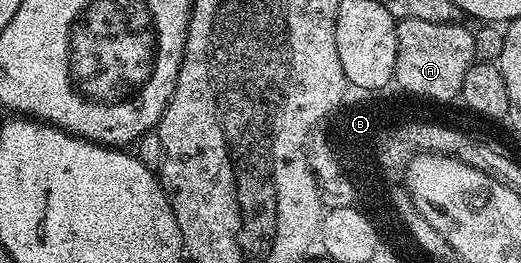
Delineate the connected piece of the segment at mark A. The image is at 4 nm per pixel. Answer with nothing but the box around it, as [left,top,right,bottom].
[396,18,476,100]

